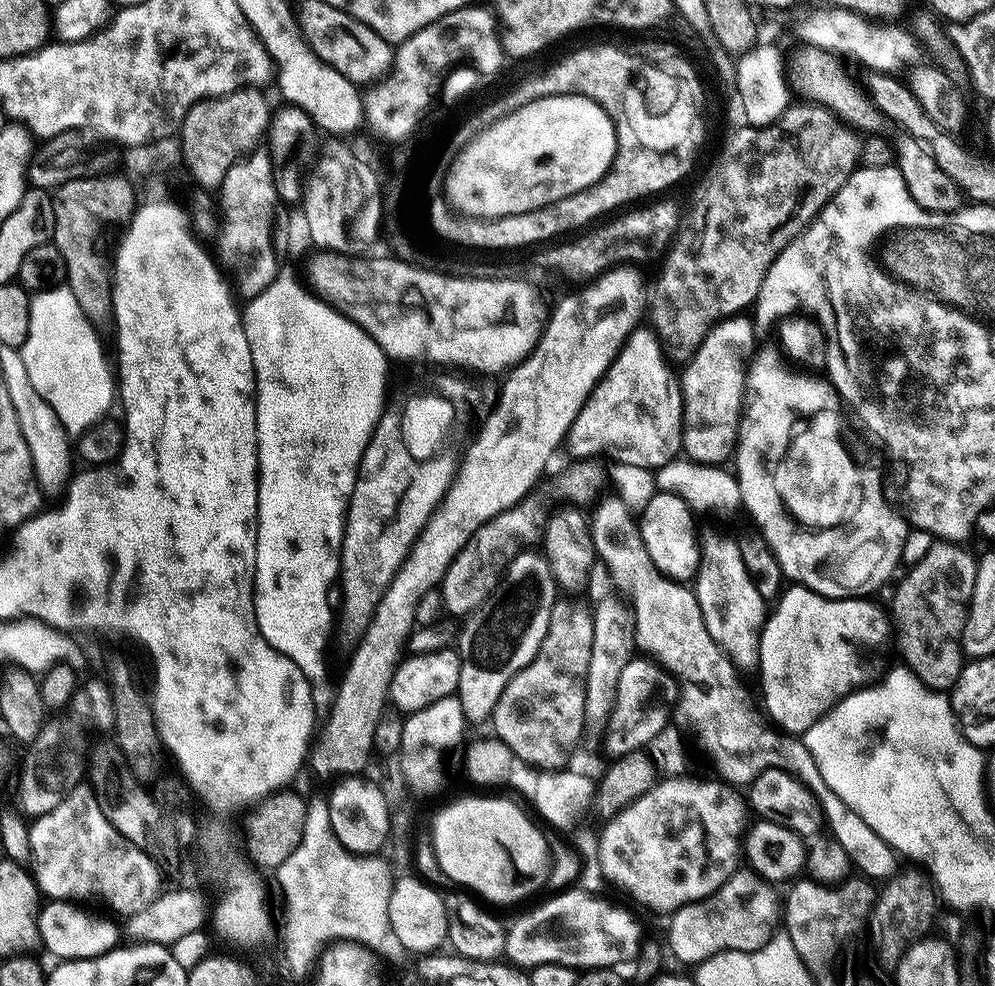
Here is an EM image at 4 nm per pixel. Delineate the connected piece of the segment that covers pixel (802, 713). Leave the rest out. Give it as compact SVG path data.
M792 584L781 591L770 615L764 621L764 628L760 632L760 663L758 673L760 672L760 686L764 690L764 708L767 719L771 721L777 729L783 730L788 734L802 734L815 720L827 714L832 707L839 701L865 686L871 685L877 679L876 663L880 660L880 651L884 648L884 643L890 640L890 620L884 612L873 601L868 598L853 598L851 600L829 600L827 596L818 594L809 588L803 588L801 584Z

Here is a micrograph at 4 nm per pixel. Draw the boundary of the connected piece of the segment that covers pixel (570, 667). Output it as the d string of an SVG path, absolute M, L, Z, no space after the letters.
M558 602L552 608L550 626L542 646L538 646L538 654L506 682L506 690L502 690L490 717L491 731L496 739L510 746L521 765L537 770L552 766L552 772L554 766L563 769L567 765L568 754L577 743L576 735L586 724L586 678L593 638L591 615L587 611L575 612L570 605Z

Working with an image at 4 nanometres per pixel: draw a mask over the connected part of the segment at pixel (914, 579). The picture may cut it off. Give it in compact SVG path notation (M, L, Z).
M933 539L932 545L926 550L926 554L922 554L920 561L911 565L904 577L899 577L900 585L892 596L890 620L894 625L894 644L896 640L900 647L900 656L904 659L901 661L929 688L937 690L951 690L960 677L960 669L966 663L959 647L960 632L964 628L964 619L968 616L968 603L972 596L978 560L964 548L967 547L951 540Z

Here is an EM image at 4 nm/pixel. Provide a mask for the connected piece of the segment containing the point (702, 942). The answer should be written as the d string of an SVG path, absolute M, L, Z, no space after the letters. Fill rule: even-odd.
M738 870L714 894L705 900L679 908L671 913L668 924L668 948L680 960L685 960L689 966L705 960L715 952L753 952L762 946L777 931L782 920L782 900L776 897L776 892L771 883L751 870Z

